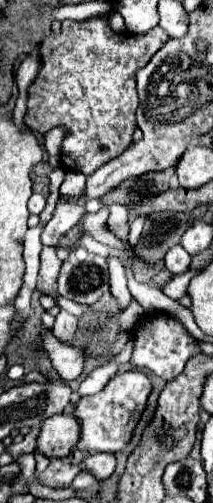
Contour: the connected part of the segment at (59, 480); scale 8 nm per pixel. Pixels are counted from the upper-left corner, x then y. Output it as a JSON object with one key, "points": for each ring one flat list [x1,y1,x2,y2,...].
{"points":[[53,459,51,465,41,473,39,483,49,485,49,487,69,485,79,471,81,471,81,469,79,469,77,465,71,465,71,463,67,463,67,461,63,461,63,459]]}

